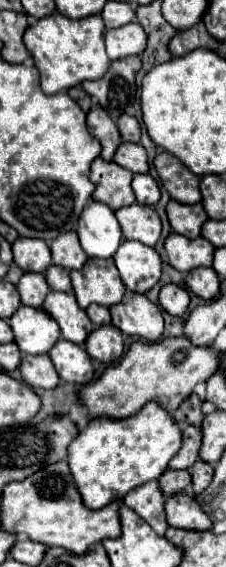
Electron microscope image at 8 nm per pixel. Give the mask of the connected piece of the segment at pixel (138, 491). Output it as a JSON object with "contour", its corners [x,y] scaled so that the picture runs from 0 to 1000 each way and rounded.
{"contour":[[[699,850],[637,854],[637,861],[593,861],[549,875],[549,889],[584,896],[602,907],[619,907],[708,945],[726,945],[743,921],[726,910],[726,882],[735,875],[708,868]]]}

